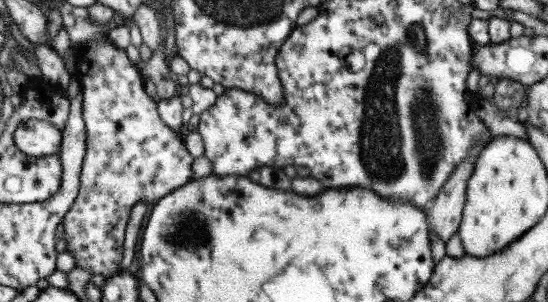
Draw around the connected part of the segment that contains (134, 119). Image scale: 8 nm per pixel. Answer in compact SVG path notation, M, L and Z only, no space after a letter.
M106 37L91 44L84 50L84 60L85 63L80 64L79 78L80 84L84 89L84 119L87 135L87 153L82 169L82 186L80 187L80 193L73 207L66 213L62 225L64 226L64 239L66 240L65 250L74 256L75 265L88 269L91 275L104 275L105 278L110 278L119 271L119 263L123 261L125 229L127 229L127 223L129 223L129 215L131 215L133 205L139 203L139 201L146 202L146 204L154 203L155 205L161 201L161 199L165 198L165 196L170 195L171 192L187 185L187 183L194 178L194 163L196 158L193 157L193 154L185 145L184 137L186 131L173 131L171 127L167 126L167 123L163 122L158 110L158 103L155 103L155 101L151 99L151 95L145 91L145 78L141 75L139 69L137 69L137 65L135 65L136 59L131 49L117 47L113 41Z

